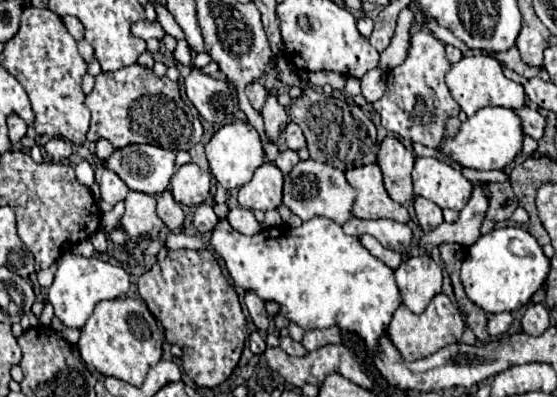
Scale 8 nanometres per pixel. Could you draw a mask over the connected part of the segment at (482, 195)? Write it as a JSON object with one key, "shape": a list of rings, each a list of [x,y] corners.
{"shape":[[[477,186],[473,190],[473,196],[469,198],[469,204],[461,210],[459,218],[455,222],[443,222],[433,232],[426,233],[421,238],[419,246],[425,245],[426,252],[430,252],[433,246],[439,246],[443,242],[471,246],[481,236],[479,228],[485,218],[487,206],[489,206],[489,194],[485,188]]]}

